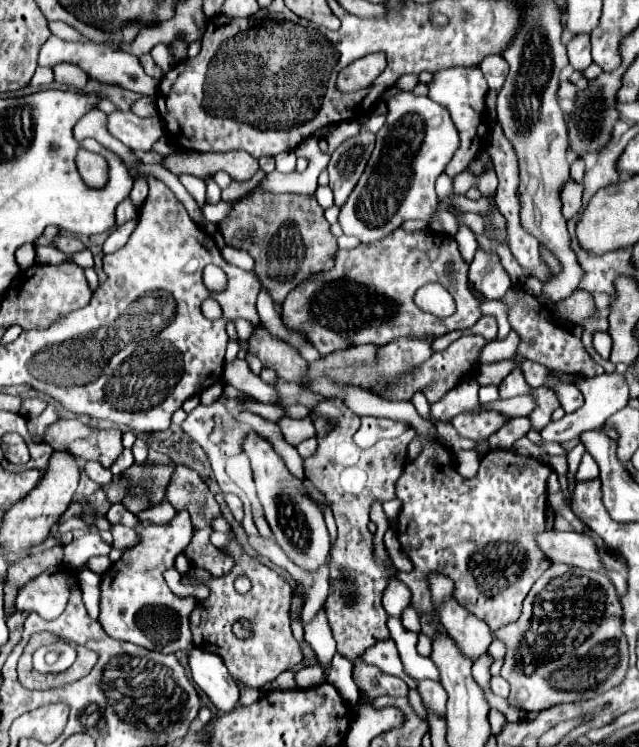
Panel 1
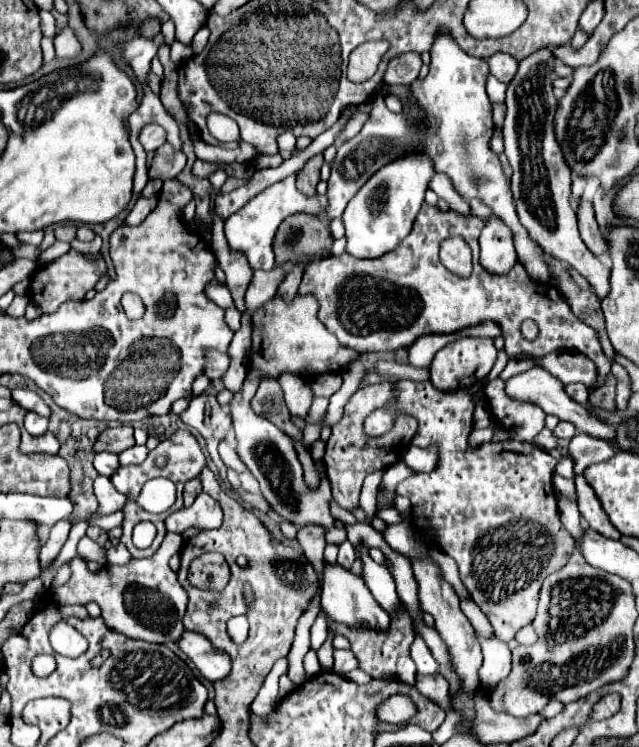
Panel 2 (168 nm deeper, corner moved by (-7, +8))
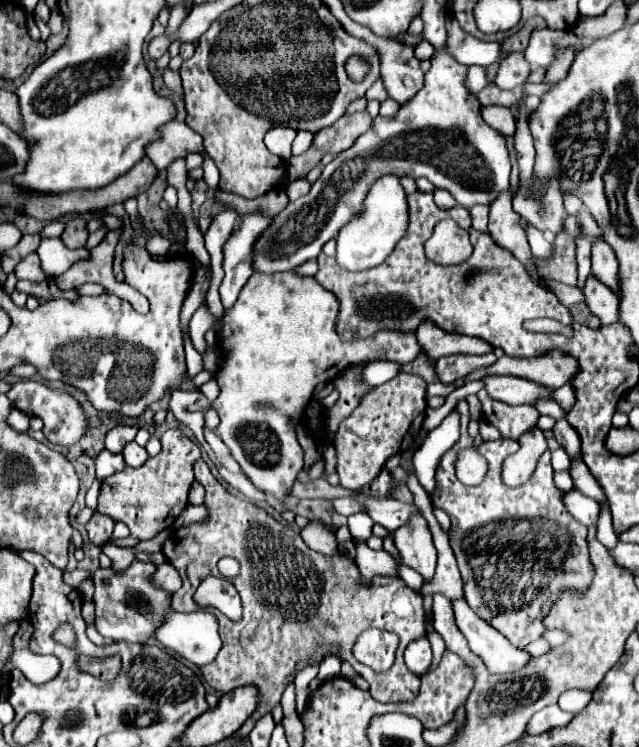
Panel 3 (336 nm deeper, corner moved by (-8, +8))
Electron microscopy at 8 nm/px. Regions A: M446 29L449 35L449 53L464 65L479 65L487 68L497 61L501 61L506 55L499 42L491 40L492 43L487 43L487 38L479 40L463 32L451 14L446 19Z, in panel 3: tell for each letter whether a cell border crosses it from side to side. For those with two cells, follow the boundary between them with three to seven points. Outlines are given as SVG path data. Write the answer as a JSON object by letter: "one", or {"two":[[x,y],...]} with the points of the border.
{"A":"one"}

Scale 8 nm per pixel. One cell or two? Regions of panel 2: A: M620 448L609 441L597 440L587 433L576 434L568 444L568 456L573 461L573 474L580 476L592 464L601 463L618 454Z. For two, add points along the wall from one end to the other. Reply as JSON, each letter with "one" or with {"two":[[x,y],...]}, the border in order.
{"A":"one"}

